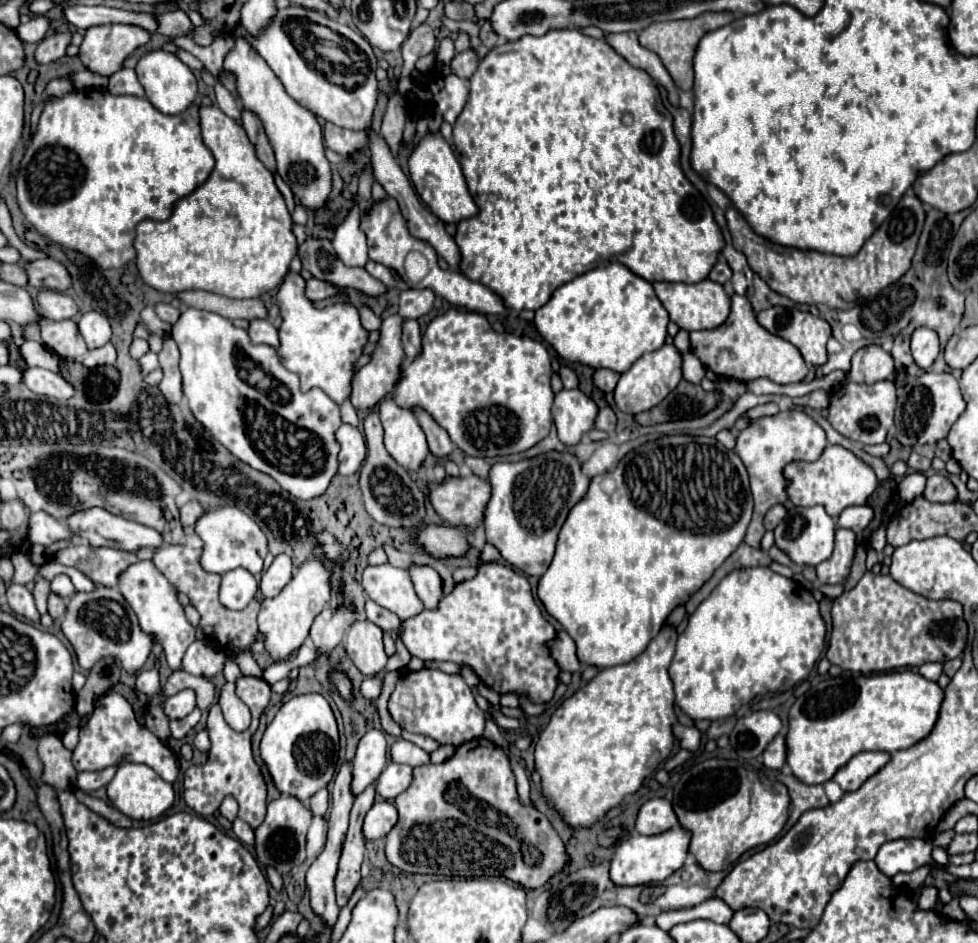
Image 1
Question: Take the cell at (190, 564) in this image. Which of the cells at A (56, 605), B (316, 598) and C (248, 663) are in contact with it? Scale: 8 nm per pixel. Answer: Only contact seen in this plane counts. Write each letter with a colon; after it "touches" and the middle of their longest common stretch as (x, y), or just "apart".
A: apart
B: touches (257, 615)
C: touches (242, 649)

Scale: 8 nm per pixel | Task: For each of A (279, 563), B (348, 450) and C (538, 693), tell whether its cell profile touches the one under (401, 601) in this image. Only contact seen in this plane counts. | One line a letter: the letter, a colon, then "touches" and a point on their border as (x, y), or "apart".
A: apart
B: apart
C: touches (413, 616)

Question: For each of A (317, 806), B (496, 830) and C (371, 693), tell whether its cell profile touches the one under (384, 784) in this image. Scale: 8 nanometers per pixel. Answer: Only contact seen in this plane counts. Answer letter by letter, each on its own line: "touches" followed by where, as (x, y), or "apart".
A: apart
B: touches (406, 787)
C: apart

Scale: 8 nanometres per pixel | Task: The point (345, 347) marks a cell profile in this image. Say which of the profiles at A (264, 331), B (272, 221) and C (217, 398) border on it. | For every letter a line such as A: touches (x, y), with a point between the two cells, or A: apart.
A: touches (279, 339)
B: touches (287, 272)
C: touches (299, 381)

